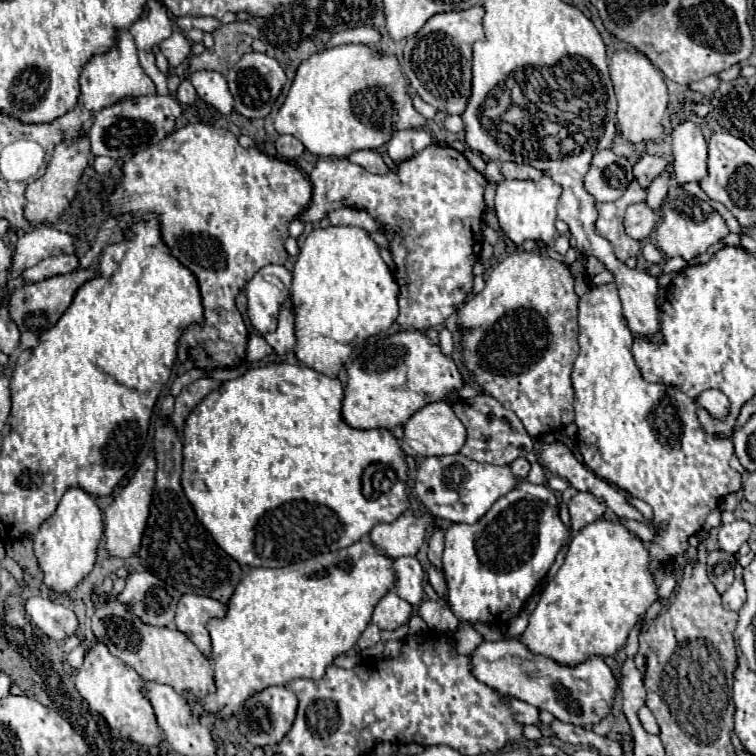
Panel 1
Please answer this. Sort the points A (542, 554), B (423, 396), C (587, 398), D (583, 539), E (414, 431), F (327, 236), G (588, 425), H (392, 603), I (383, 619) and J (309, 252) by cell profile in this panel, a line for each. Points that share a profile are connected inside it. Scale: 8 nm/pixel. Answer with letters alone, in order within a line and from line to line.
A
B
C G
D
E
F J
H I

